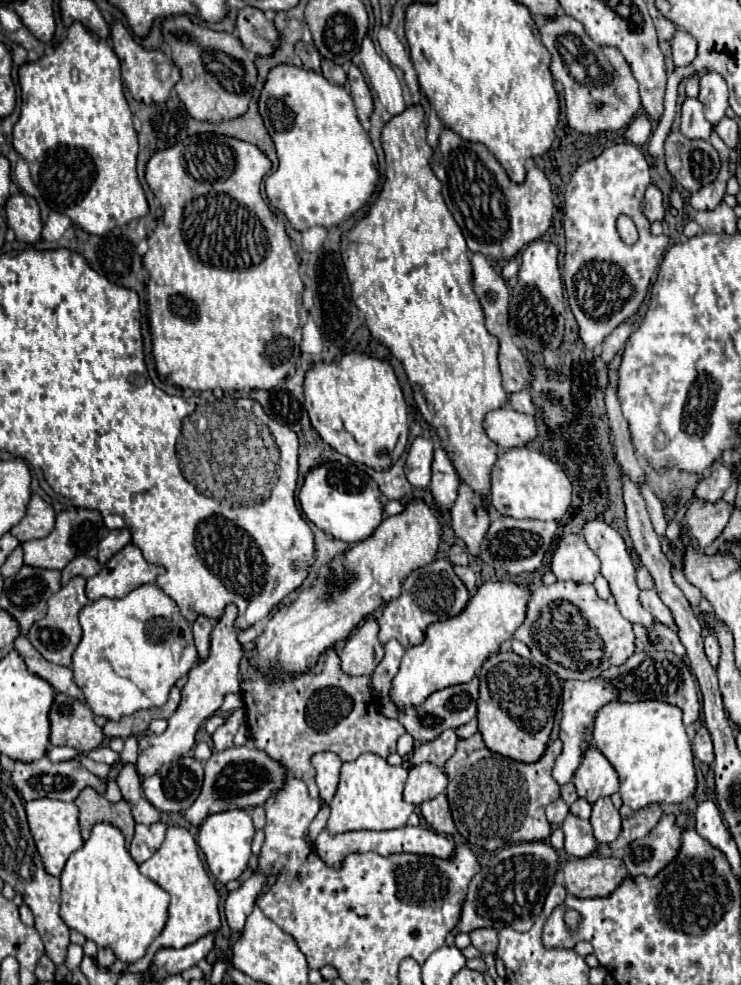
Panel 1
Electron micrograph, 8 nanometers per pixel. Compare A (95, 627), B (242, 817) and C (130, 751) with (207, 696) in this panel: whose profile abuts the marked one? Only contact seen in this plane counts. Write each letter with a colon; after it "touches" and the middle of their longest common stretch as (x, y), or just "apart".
A: touches (192, 667)
B: apart
C: touches (138, 749)

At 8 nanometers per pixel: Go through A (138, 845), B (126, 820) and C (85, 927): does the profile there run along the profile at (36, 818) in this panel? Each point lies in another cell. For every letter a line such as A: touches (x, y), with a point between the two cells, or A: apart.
A: apart
B: touches (78, 821)
C: touches (69, 856)

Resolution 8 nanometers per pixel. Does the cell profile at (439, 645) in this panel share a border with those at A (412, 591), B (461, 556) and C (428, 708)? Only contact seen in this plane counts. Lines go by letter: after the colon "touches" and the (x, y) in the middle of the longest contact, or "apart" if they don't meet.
A: touches (436, 621)
B: apart
C: touches (427, 696)

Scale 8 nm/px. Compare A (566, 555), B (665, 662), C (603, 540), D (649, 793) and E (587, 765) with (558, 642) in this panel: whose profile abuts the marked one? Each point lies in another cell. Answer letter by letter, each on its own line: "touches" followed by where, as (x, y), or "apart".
A: touches (574, 581)
B: touches (601, 672)
C: touches (621, 614)
D: apart
E: apart

